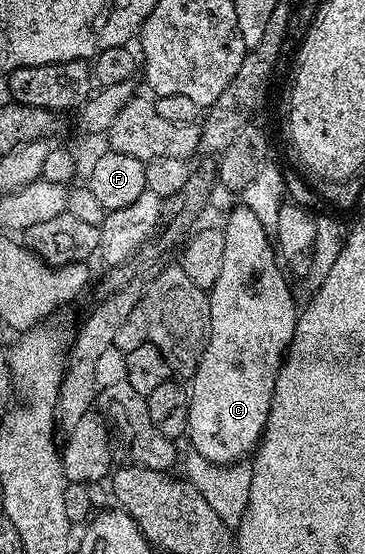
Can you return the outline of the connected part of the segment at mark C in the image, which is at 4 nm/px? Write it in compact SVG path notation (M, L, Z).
M237 205L223 222L223 230L223 270L219 272L219 281L215 281L209 291L209 340L189 387L187 439L193 442L192 448L197 453L213 464L236 464L245 459L244 455L249 457L256 452L261 434L265 432L277 374L287 358L289 344L293 342L299 303L293 300L293 291L285 280L286 272L277 268L279 255L271 242L270 232L251 209Z

